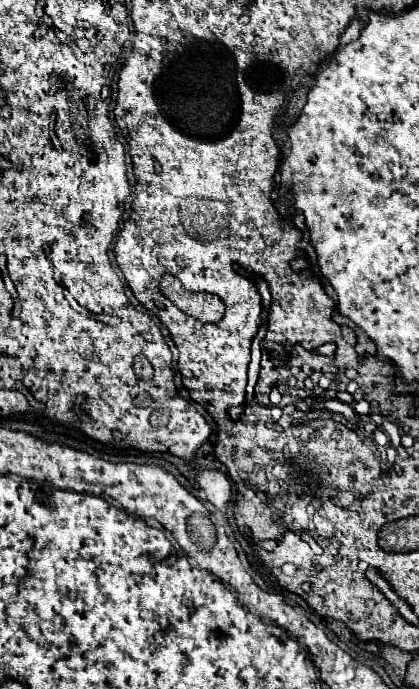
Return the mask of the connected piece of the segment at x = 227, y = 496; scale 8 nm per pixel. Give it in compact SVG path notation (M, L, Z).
M217 470L198 471L196 482L201 490L207 492L207 500L224 512L232 499L233 487L228 476Z

